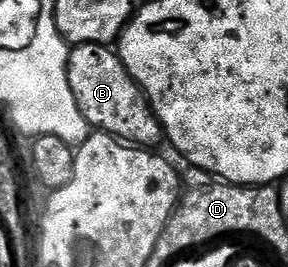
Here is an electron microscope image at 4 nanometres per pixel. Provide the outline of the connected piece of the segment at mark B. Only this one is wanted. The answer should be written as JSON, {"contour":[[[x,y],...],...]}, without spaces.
{"contour":[[[103,43],[76,44],[69,53],[69,84],[90,128],[146,149],[156,148],[156,143],[162,142],[163,132],[157,114],[112,46]]]}

